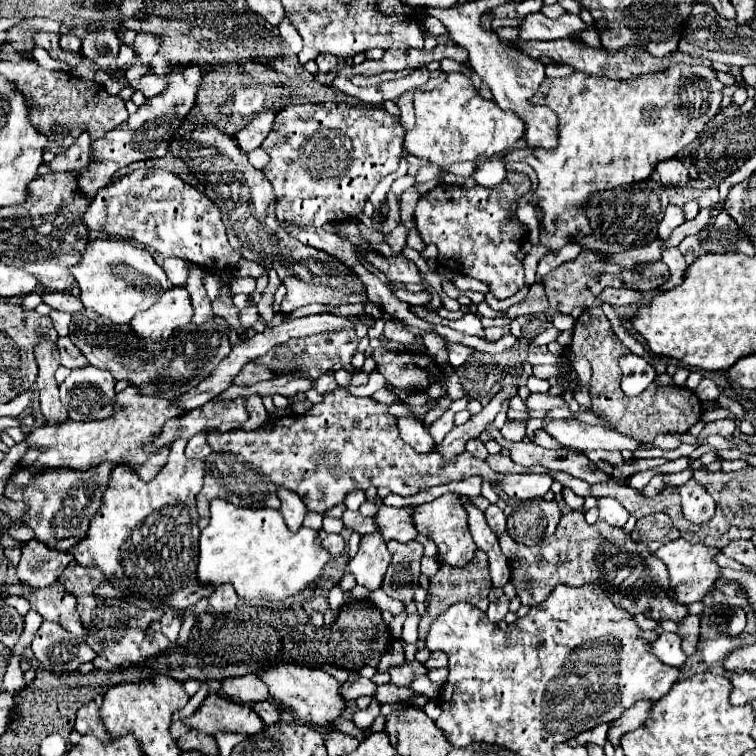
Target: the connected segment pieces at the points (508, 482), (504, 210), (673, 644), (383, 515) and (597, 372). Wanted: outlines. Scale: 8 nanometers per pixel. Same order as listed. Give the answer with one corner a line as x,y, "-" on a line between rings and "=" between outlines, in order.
345,389
325,393
325,399
313,405
303,415
287,415
271,419
259,429
245,431
234,428
225,433
209,432
207,442
213,451
231,451
235,457
243,457
251,467
267,473
281,467
279,481
275,485
295,491
309,511
325,513
339,505
347,493
367,487
387,487
397,495
415,495
429,487
463,481
473,475
483,477
491,485
497,485
511,499
537,499
545,495
553,483
551,475
503,475
493,471
485,461
479,461
471,453
463,451
451,459
445,459
437,451
417,453
409,447
397,431
395,417
389,415
385,403
377,403
371,397
353,397
=
507,173
505,179
493,187
481,187
481,185
451,185
441,183
435,189
431,189
427,195
423,195
415,207
415,227
423,239
423,243
433,243
439,249
439,265
461,273
473,279
479,279
489,287
489,293
495,299
507,299
513,297
523,285
525,285
525,273
523,263
515,257
515,253
521,249
529,227
521,223
519,219
511,219
511,207
515,201
519,201
527,191
531,189
531,179
525,173
=
663,631
659,635
659,639
655,643
651,643
657,657
665,663
665,665
673,665
673,667
681,667
687,661
687,655
681,649
681,637
677,633
667,633
=
415,505
407,507
381,507
375,521
381,527
381,535
385,541
397,539
401,543
413,541
417,537
417,527
413,525
=
591,307
581,313
573,329
573,341
569,347
571,353
581,353
589,359
593,367
591,377
591,399
597,413
605,413
609,421
619,425
619,433
633,437
641,443
653,443
659,433
687,433
701,417
701,401
697,395
685,387
677,385
649,385
641,395
627,397
621,391
621,369
619,357
629,355
631,351
617,339
609,319
603,315
601,307

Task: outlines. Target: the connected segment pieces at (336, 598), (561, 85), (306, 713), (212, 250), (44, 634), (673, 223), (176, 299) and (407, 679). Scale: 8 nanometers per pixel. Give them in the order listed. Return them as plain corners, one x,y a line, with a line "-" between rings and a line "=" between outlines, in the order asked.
335,585
329,592
328,600
331,609
335,611
335,614
339,613
339,609
344,604
344,593
340,587
340,585
=
677,63
665,71
639,75
625,81
595,77
579,71
557,79
545,77
530,102
533,105
545,105
559,115
559,147
551,151
523,149
511,153
511,157
527,161
539,177
531,203
541,205
541,209
545,211
545,229
541,233
541,243
547,249
555,251
567,245
571,235
589,235
591,227
585,217
585,211
581,209
589,201
589,197
601,189
645,181
653,173
657,163
675,157
679,151
691,145
701,135
707,121
713,119
719,111
723,87
725,85
717,79
713,67
685,63
=
281,663
273,669
265,669
265,673
259,673
259,679
267,683
269,693
275,697
275,701
283,703
285,707
291,707
297,711
299,721
321,725
329,731
335,729
335,721
345,713
347,701
341,697
339,689
341,683
335,681
331,675
327,675
323,669
297,665
297,663
=
165,169
133,171
109,189
101,189
89,203
85,225
91,231
105,231
123,241
153,247
163,257
199,261
211,271
229,271
229,263
237,263
241,257
227,241
219,207
205,193
=
43,621
31,649
41,667
53,673
71,673
81,663
93,661
97,657
83,639
75,637
73,633
61,629
61,625
51,621
=
669,205
667,211
665,211
665,217
659,225
659,237
667,239
675,227
679,227
681,223
685,223
685,217
683,217
683,209
677,207
677,205
=
173,287
161,295
153,309
137,313
131,321
131,329
149,341
161,341
171,337
177,329
185,327
193,317
193,305
185,287
=
405,661
399,667
391,667
389,675
391,675
391,683
395,683
399,687
409,687
415,675
427,675
427,667
419,661
413,661
413,663

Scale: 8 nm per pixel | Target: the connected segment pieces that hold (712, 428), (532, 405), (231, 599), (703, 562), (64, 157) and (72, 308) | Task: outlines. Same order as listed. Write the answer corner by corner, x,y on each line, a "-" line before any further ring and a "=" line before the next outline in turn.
723,419
723,421
713,421
713,423
707,423
703,427
703,431
699,433
701,439
709,437
709,435
723,435
723,437
731,437
733,431
737,429
737,423
733,419
=
533,393
533,395
525,401
525,405
527,405
529,409
551,411
551,409
555,409
555,407
565,407
565,401
563,401
563,397
561,397
561,395
553,397
553,395
549,395
549,393
541,393
541,395
=
223,583
223,585
219,585
213,591
213,595
209,597
209,603
211,603
211,611
225,613
225,609
237,607
239,597
237,597
237,593
235,593
235,589
233,589
231,583
=
675,539
655,551
655,555
661,557
661,561
665,561
669,569
669,581
677,601
681,601
683,605
691,605
695,601
701,601
713,589
715,581
721,575
721,567
715,563
717,553
721,553
721,549
707,547
703,543
689,543
685,539
=
83,133
71,147
67,147
63,153
55,155
53,161
49,161
47,165
51,167
51,173
61,173
61,171
69,171
69,173
77,173
79,169
83,169
85,165
89,165
89,135
=
47,293
43,295
43,301
47,305
51,305
53,309
57,311
69,311
69,313
75,313
75,311
81,311
83,309
83,303
79,297
73,297
71,293

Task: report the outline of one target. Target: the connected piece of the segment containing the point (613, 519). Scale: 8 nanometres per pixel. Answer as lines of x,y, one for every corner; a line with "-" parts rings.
601,497
599,499
599,519
607,521
613,527
623,527
629,519
629,511
617,499

